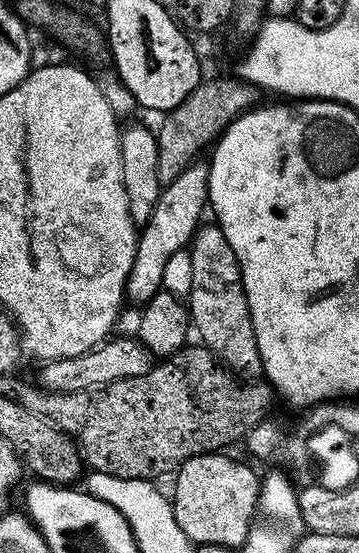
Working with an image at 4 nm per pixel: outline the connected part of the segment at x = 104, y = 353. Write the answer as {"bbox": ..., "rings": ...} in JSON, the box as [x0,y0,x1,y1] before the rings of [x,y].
{"bbox":[39,336,154,392],"rings":[[[131,336],[109,338],[103,344],[96,345],[89,352],[78,354],[74,358],[58,358],[47,361],[40,372],[39,383],[49,392],[81,392],[106,386],[124,378],[138,378],[154,367],[154,356],[140,341]]]}

